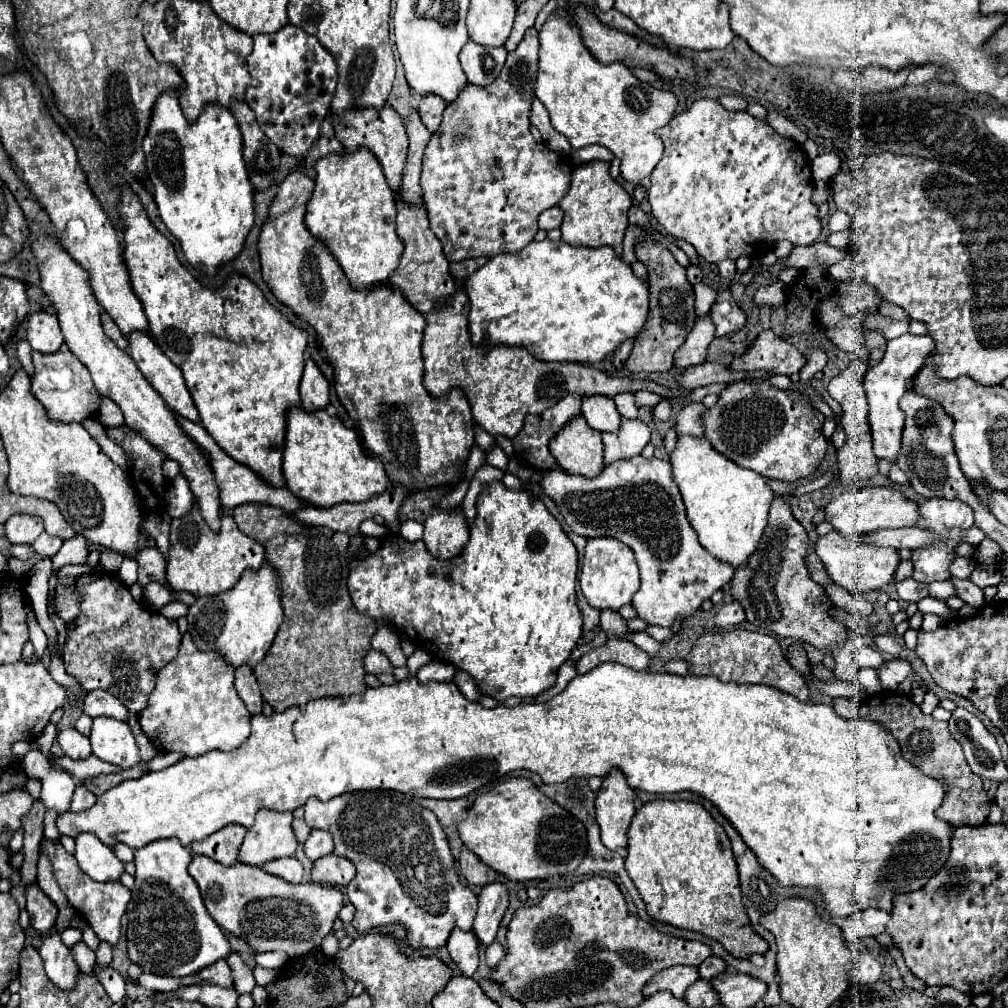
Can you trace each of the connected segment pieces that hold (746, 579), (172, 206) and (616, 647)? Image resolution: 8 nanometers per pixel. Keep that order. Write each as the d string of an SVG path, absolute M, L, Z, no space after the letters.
M775 496L773 504L771 504L771 514L769 514L769 526L767 526L767 530L765 530L765 534L759 542L759 550L755 550L755 554L751 556L747 568L737 568L735 570L735 576L729 584L729 588L731 588L733 600L737 600L743 606L743 610L747 614L747 622L751 622L753 626L767 628L767 630L771 630L779 636L791 636L795 640L803 640L803 642L813 644L819 650L831 652L831 650L839 648L845 642L845 638L847 638L845 636L845 626L829 616L829 608L833 606L831 600L827 598L825 590L809 578L807 564L805 564L807 544L809 544L807 532L793 518L787 500Z
M163 92L153 108L143 150L165 226L179 240L187 262L195 270L213 276L221 264L241 254L255 222L253 186L243 162L243 140L233 114L227 108L207 104L199 120L189 124L175 92Z
M611 640L603 646L599 646L597 650L587 652L577 662L577 672L585 674L603 662L619 662L619 664L633 668L633 670L647 670L651 658L647 652L643 652L641 648L637 648L629 640Z

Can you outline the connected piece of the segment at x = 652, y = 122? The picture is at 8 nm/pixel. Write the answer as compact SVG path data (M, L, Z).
M555 10L539 32L539 70L535 78L535 96L545 104L553 128L563 134L573 148L601 144L621 160L621 176L639 184L649 176L663 156L659 130L675 116L677 100L671 92L653 88L637 80L621 62L601 64L587 54L579 30L567 26Z

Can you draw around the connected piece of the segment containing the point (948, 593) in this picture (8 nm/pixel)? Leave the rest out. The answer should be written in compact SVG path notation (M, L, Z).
M949 580L929 584L929 592L931 592L931 596L935 596L935 598L943 598L943 600L947 600L947 598L951 598L951 596L957 594L955 586L953 586Z

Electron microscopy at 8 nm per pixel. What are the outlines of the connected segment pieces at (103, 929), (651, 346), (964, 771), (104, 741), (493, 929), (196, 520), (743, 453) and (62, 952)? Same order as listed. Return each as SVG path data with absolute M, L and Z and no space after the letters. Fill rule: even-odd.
M45 840L45 842L41 842L41 848L45 848L45 852L49 854L53 874L55 874L61 890L67 894L75 912L93 928L93 932L97 934L97 938L101 942L115 946L121 936L121 918L127 910L127 902L131 900L131 892L121 882L95 882L93 878L83 874L75 862L75 856L67 854L63 846L57 846L57 844Z
M639 240L635 244L635 256L649 270L649 318L635 338L635 346L625 360L625 368L631 374L667 372L673 366L675 350L685 342L689 330L695 324L693 288L685 276L685 268L675 260L671 250L661 246L657 240Z
M877 692L869 696L867 702L857 710L857 718L879 722L899 742L901 754L907 762L911 762L923 774L937 778L947 786L943 804L937 810L937 816L941 820L945 820L951 828L981 826L987 822L991 804L983 790L983 782L979 776L971 774L971 768L967 766L963 756L963 748L949 734L947 722L939 722L933 716L925 716L909 696L899 692Z
M95 718L91 732L93 754L119 768L135 768L141 762L131 726L115 718Z
M491 882L481 890L477 916L473 922L473 934L483 946L489 946L495 940L507 904L507 890L501 882Z
M195 504L183 518L171 520L171 552L167 560L167 582L175 592L189 592L195 598L215 596L231 590L245 570L263 566L263 546L251 542L233 522L231 516L221 518L221 532L215 534L199 514Z
M733 382L721 390L715 406L707 408L701 416L705 438L711 446L743 468L751 468L765 478L795 482L811 476L823 462L827 440L821 432L825 416L817 412L797 390L777 390L769 382Z
M53 934L43 940L43 946L39 948L39 956L43 958L43 968L47 978L55 986L59 986L65 992L77 986L79 966L59 934Z

